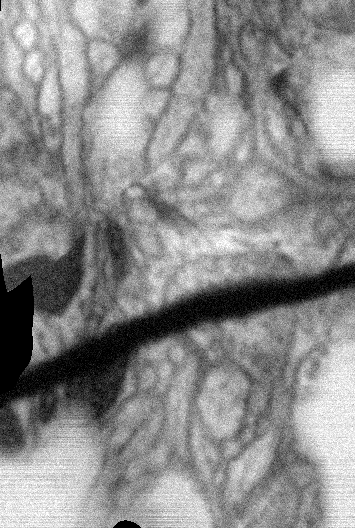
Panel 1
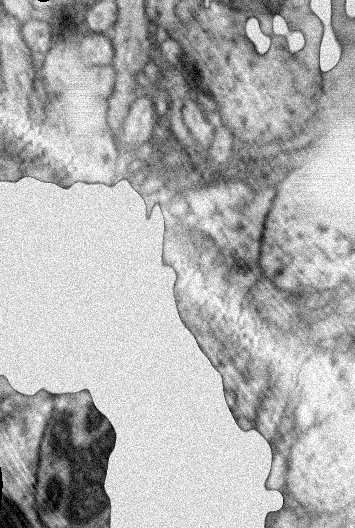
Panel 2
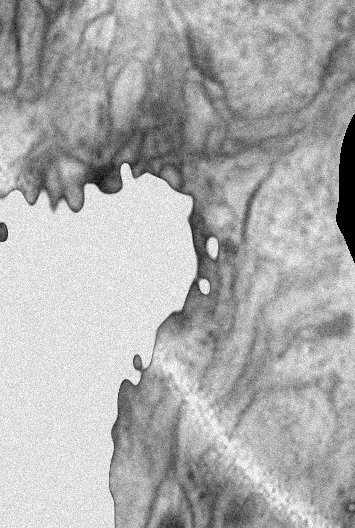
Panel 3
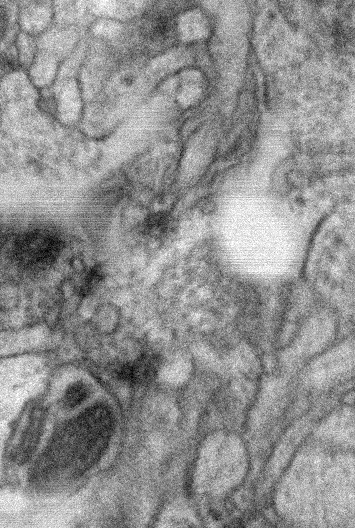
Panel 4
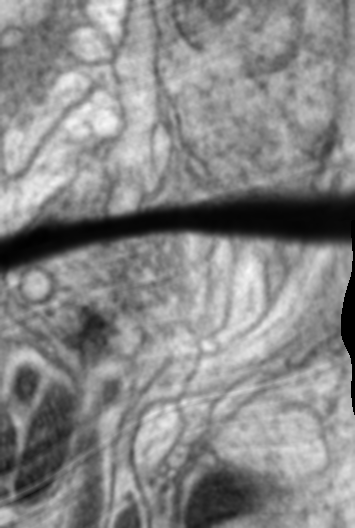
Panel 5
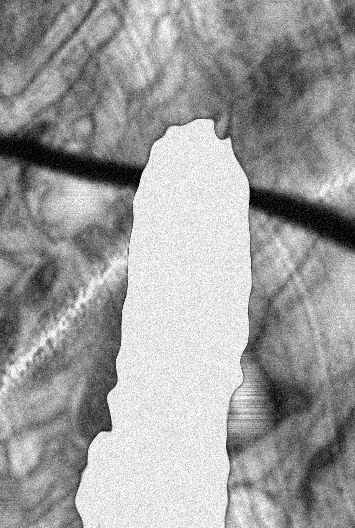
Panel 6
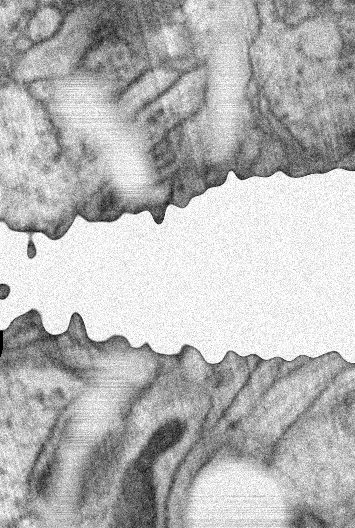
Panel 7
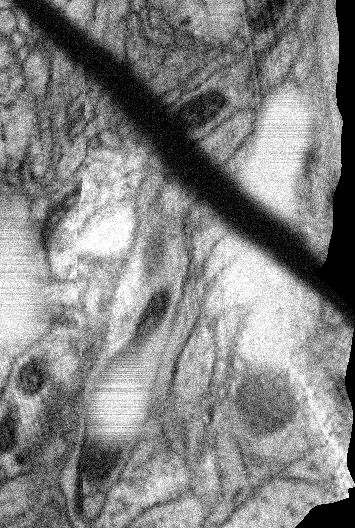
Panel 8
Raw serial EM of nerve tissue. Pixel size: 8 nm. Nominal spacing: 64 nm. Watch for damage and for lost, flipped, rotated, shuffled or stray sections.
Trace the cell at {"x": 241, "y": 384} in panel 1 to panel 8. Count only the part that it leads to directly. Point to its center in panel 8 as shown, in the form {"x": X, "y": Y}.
{"x": 194, "y": 370}

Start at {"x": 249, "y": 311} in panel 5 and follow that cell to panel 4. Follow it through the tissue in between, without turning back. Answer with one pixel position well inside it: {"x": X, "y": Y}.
{"x": 320, "y": 329}

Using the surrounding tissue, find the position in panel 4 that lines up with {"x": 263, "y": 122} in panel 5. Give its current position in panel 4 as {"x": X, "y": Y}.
{"x": 344, "y": 92}

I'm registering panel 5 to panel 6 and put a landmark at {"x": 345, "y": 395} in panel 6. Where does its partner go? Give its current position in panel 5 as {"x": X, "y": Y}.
{"x": 323, "y": 497}

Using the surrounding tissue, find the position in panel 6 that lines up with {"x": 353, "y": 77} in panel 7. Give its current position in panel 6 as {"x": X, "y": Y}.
{"x": 288, "y": 5}

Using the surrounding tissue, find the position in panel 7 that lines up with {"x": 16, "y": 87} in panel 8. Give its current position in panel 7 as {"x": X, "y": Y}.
{"x": 52, "y": 153}

